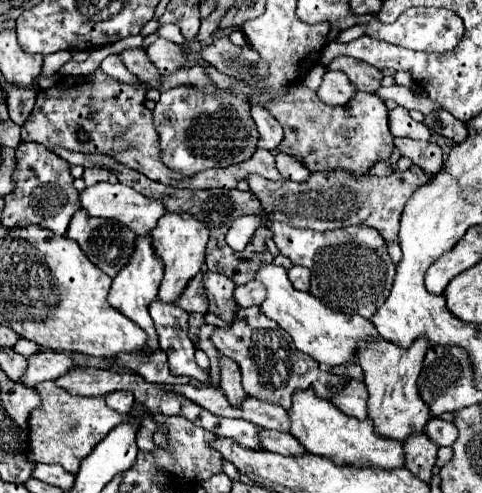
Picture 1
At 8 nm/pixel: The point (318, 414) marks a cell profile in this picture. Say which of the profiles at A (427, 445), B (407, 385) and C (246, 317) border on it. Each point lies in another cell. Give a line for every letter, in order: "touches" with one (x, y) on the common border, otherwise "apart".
A: touches (405, 454)
B: touches (382, 435)
C: touches (307, 389)

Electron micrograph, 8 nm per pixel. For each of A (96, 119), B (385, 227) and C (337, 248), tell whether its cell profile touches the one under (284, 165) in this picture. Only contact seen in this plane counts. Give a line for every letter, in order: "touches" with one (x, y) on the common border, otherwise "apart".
A: touches (277, 168)
B: touches (295, 181)
C: apart

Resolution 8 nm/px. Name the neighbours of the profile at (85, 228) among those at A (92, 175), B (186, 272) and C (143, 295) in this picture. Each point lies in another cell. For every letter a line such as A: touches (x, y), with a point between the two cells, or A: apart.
A: apart
B: apart
C: touches (129, 257)

